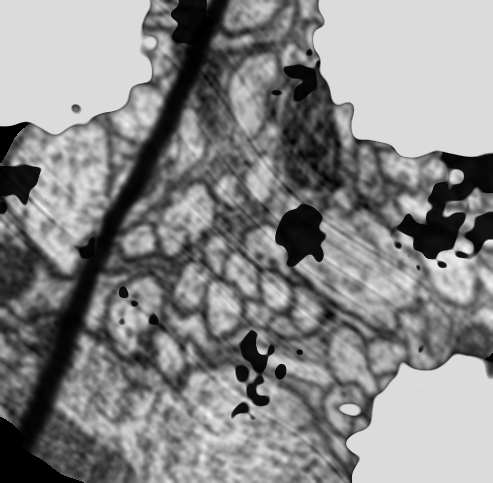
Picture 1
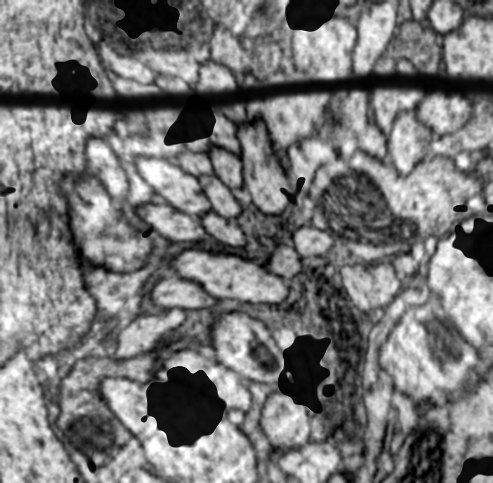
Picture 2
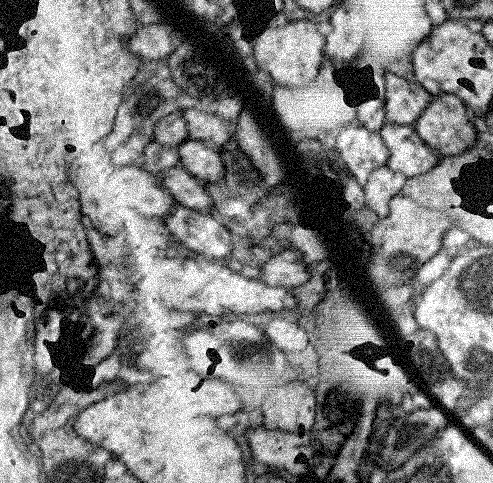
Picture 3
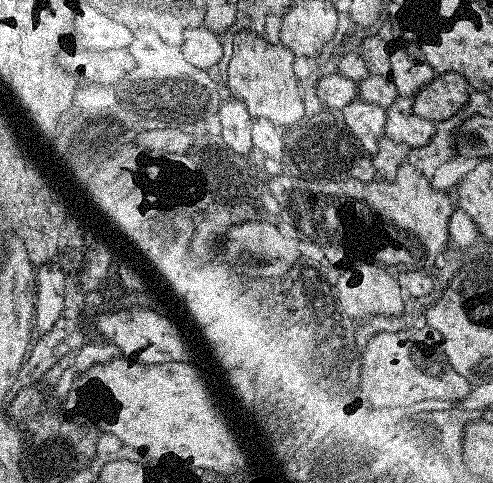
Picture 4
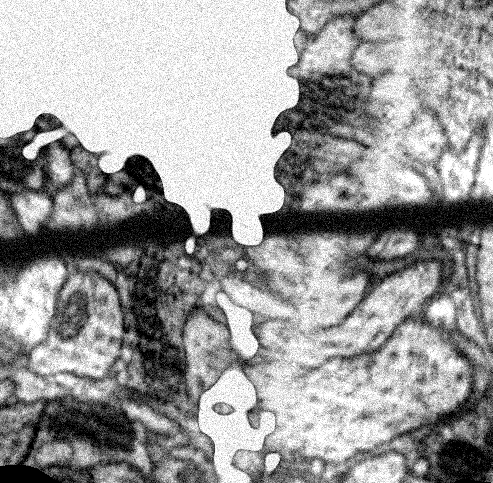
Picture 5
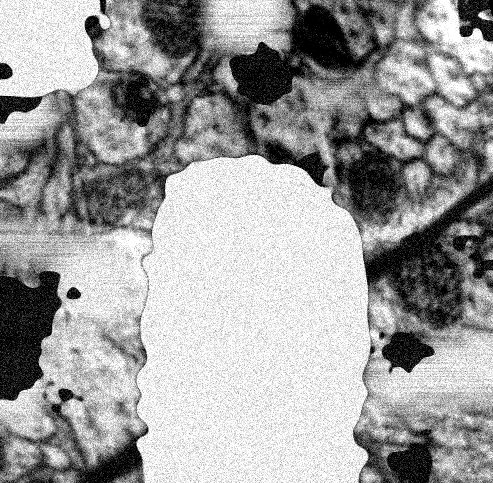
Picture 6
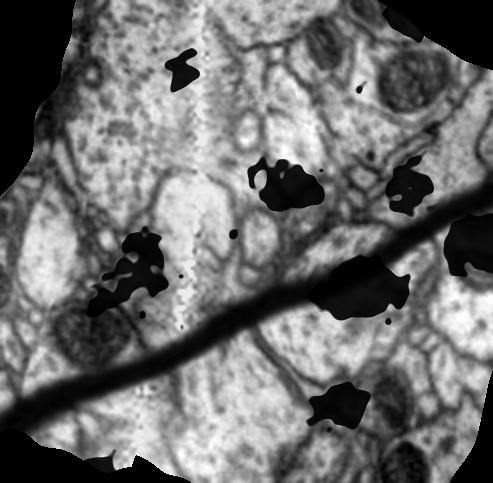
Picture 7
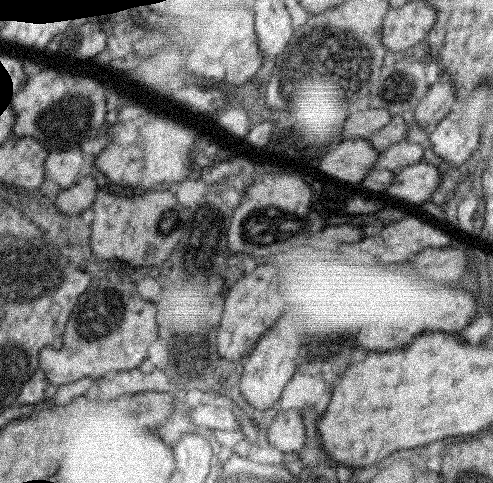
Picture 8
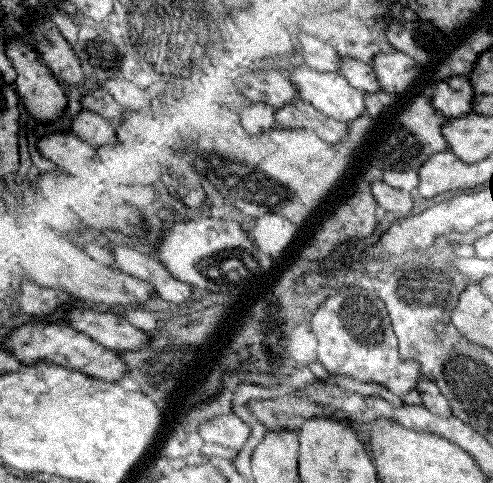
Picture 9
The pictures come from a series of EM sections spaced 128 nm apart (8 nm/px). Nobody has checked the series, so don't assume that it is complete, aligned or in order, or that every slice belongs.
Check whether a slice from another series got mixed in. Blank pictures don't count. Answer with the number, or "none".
7

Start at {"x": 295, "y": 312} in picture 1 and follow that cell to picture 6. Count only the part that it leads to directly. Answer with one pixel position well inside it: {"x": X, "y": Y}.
{"x": 379, "y": 313}

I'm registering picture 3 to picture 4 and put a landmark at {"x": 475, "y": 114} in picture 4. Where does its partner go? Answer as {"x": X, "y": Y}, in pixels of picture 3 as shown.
{"x": 467, "y": 134}

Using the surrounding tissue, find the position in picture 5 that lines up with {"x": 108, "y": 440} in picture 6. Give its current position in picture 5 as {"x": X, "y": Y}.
{"x": 411, "y": 395}

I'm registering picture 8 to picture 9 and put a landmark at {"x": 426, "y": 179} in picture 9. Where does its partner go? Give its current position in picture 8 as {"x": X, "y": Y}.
{"x": 45, "y": 161}

